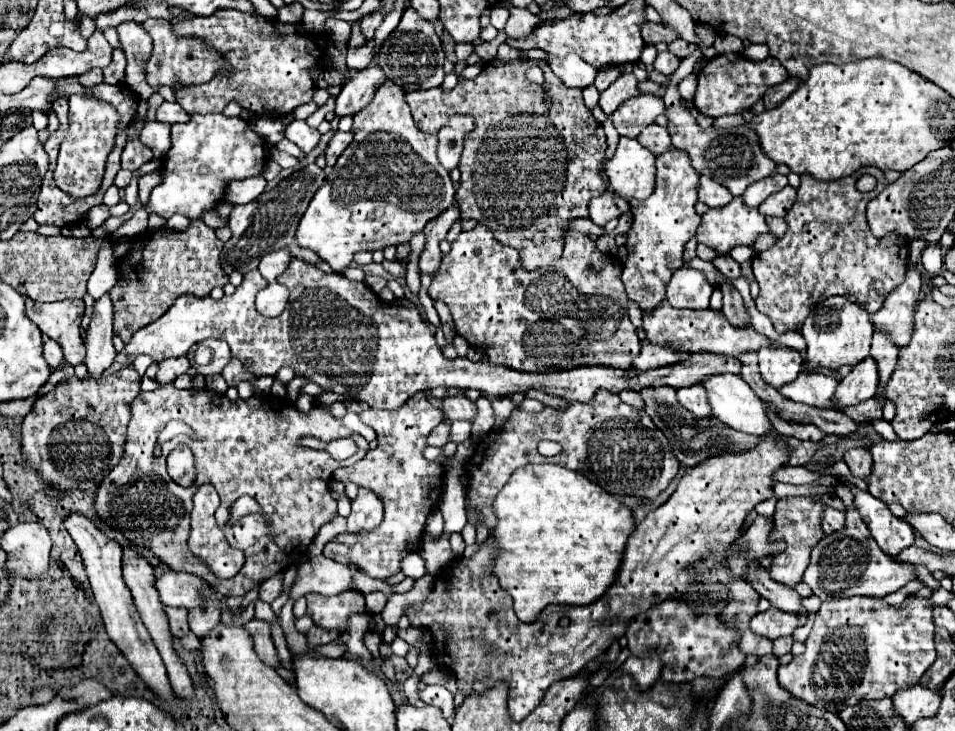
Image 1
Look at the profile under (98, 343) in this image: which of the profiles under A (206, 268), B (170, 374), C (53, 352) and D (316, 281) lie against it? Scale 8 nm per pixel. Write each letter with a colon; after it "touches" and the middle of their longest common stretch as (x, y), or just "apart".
A: touches (113, 313)
B: apart
C: apart
D: touches (110, 365)

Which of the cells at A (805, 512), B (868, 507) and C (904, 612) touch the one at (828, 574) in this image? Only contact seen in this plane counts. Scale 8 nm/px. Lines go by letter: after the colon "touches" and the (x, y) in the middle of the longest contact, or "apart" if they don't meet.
A: touches (810, 555)
B: touches (870, 533)
C: touches (854, 595)

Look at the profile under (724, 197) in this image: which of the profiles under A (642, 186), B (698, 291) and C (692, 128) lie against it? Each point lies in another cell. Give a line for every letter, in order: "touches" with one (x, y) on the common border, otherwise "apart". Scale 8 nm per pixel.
A: apart
B: apart
C: touches (718, 182)

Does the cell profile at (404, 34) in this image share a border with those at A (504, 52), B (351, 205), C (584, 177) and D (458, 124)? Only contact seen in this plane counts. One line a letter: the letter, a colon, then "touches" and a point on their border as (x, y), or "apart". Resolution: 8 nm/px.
A: apart
B: touches (397, 85)
C: touches (422, 89)
D: apart

